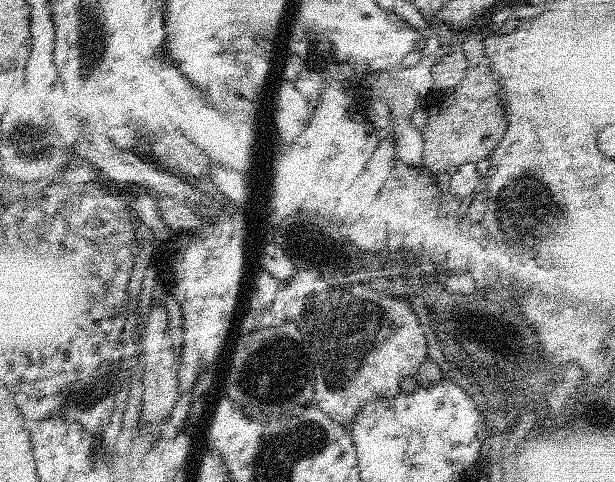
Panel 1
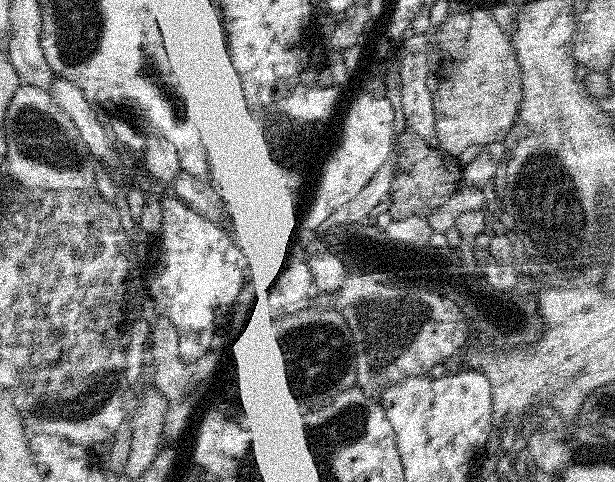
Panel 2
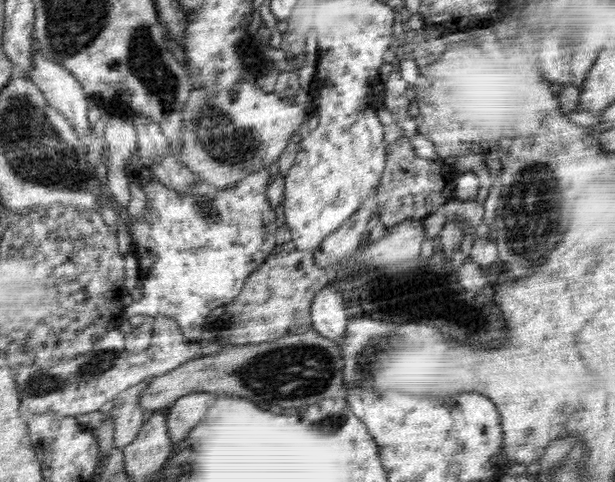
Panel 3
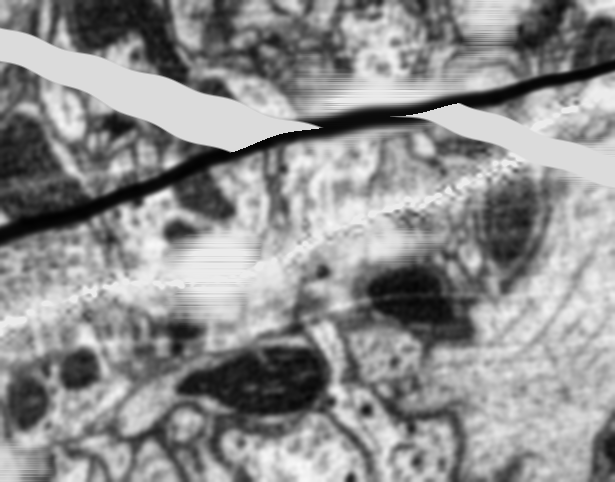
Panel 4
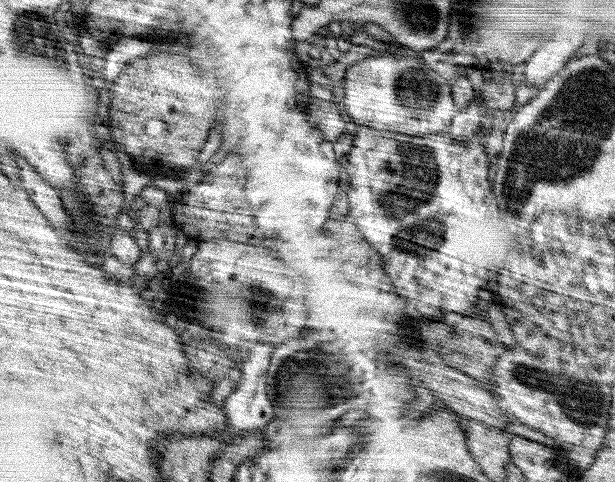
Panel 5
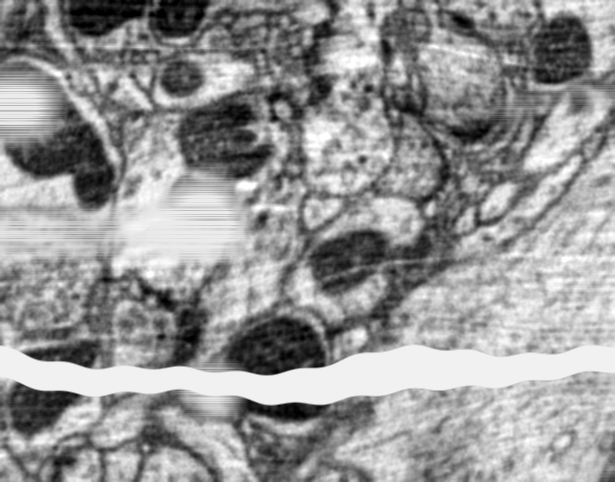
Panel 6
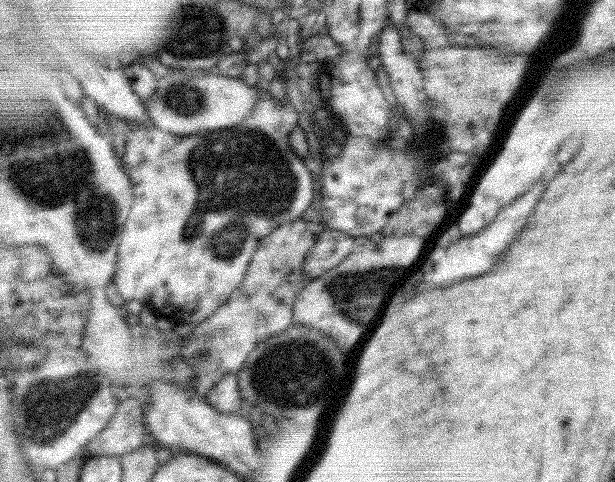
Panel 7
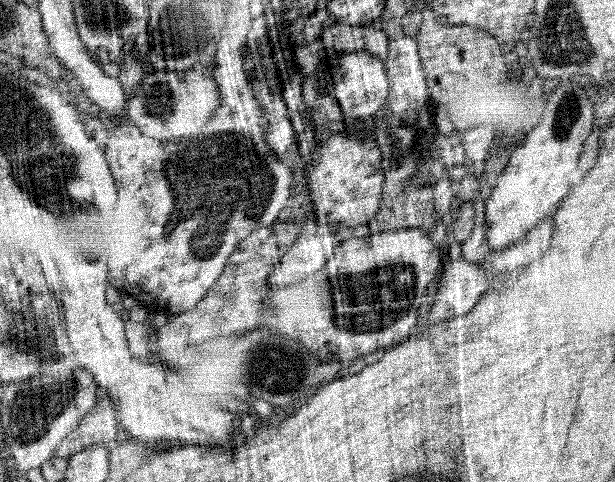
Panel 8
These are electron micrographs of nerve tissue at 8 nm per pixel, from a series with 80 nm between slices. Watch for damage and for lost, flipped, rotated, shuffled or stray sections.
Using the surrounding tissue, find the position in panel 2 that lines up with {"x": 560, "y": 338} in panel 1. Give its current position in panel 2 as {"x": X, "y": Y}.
{"x": 584, "y": 333}

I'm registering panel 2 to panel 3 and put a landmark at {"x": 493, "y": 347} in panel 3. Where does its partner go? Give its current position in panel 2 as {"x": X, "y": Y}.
{"x": 504, "y": 333}

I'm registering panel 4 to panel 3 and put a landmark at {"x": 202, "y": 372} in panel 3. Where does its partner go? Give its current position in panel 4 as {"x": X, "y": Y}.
{"x": 185, "y": 388}

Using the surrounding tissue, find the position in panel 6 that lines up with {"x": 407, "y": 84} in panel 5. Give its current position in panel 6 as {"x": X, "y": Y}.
{"x": 198, "y": 74}

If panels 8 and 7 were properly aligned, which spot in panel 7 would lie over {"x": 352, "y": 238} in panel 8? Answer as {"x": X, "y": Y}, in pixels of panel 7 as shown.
{"x": 364, "y": 243}

